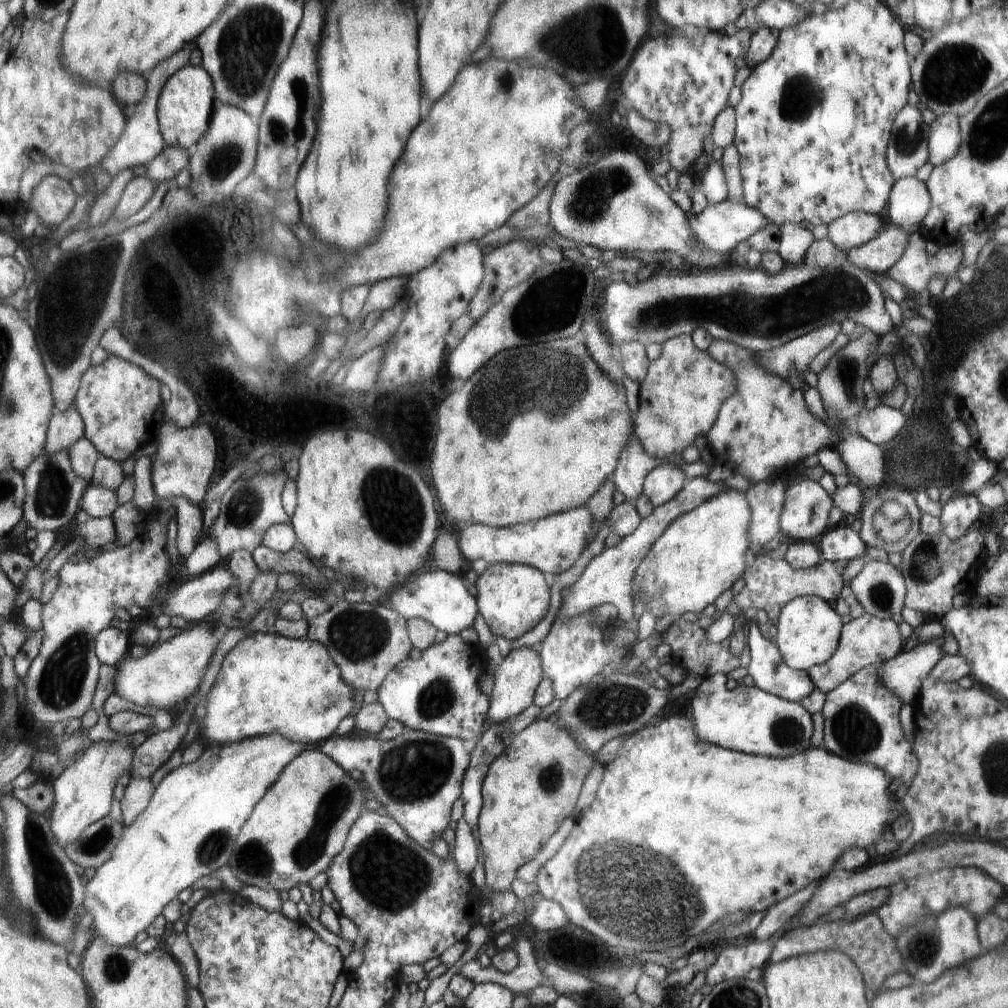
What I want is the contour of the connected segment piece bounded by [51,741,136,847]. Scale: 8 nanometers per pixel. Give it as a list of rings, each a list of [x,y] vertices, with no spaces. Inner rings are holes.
[[[93,742],[93,746],[85,750],[84,756],[56,779],[55,808],[51,820],[53,832],[65,847],[80,841],[95,822],[110,816],[117,784],[126,773],[131,772],[134,757],[136,749],[126,742]]]

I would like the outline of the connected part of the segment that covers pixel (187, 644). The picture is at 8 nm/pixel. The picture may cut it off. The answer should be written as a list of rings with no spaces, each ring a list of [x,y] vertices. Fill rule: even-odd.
[[[201,623],[162,643],[141,659],[129,656],[117,668],[115,679],[116,694],[140,706],[157,706],[170,710],[178,704],[186,706],[190,696],[196,696],[203,685],[204,676],[218,650],[214,636],[217,624]]]

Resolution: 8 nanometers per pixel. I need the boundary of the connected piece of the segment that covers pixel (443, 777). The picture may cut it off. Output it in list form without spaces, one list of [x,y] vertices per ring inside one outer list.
[[[406,727],[400,736],[389,741],[342,735],[329,738],[321,748],[331,757],[337,756],[346,770],[360,770],[364,784],[370,786],[374,798],[382,804],[382,811],[395,818],[410,838],[430,849],[432,841],[441,837],[448,826],[450,808],[460,798],[460,786],[475,746],[471,740]]]

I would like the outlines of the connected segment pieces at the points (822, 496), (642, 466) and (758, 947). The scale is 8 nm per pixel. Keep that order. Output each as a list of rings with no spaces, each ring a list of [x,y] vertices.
[[[810,478],[795,484],[792,480],[787,486],[786,502],[781,514],[781,535],[789,541],[811,541],[817,542],[816,536],[820,536],[828,526],[828,516],[832,510],[833,498],[818,484]]]
[[[636,433],[629,438],[628,446],[612,474],[615,488],[620,494],[624,494],[625,501],[635,502],[637,496],[643,491],[646,475],[660,463],[660,460],[646,454]]]
[[[793,919],[790,924],[784,924],[772,938],[765,941],[754,940],[750,945],[742,948],[734,946],[727,947],[724,944],[717,949],[718,957],[712,963],[712,966],[705,972],[706,981],[697,990],[687,989],[688,985],[684,986],[684,995],[682,996],[684,1006],[694,996],[694,994],[707,995],[709,990],[716,986],[720,981],[726,979],[742,979],[747,976],[750,970],[764,966],[770,962],[771,954],[775,940],[784,933],[790,926],[796,924],[796,919]]]

